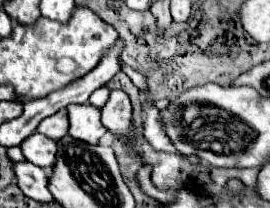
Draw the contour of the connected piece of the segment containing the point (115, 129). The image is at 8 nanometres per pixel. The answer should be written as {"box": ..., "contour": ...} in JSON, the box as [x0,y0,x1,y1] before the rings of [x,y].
{"box":[101,90,131,134],"contour":[[[111,90],[109,100],[101,108],[103,122],[111,134],[129,134],[131,130],[131,102],[123,90]]]}

